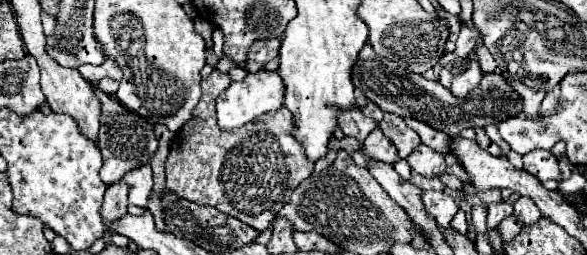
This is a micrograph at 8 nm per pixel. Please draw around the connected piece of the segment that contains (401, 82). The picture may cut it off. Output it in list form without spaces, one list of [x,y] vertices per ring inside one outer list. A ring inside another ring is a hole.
[[[368,43],[358,55],[352,81],[382,111],[392,111],[404,119],[424,121],[438,131],[446,131],[448,135],[460,133],[466,127],[486,127],[490,123],[496,125],[498,119],[508,119],[522,111],[522,99],[514,95],[514,89],[502,79],[502,75],[486,73],[480,85],[470,93],[470,99],[454,99],[454,95],[450,95],[440,81],[430,81],[420,73],[406,71],[404,67],[382,59]]]

